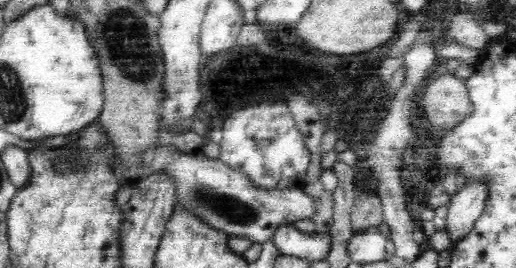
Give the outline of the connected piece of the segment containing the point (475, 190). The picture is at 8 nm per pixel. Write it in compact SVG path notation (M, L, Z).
M476 183L459 189L449 201L446 215L446 235L456 246L458 240L472 232L476 218L480 217L485 202L485 185Z

